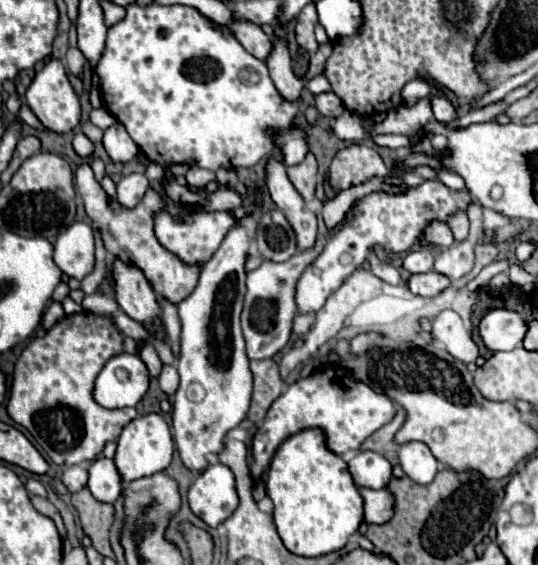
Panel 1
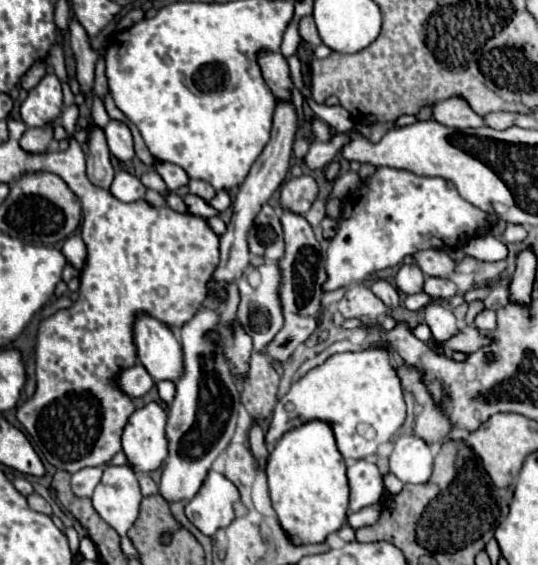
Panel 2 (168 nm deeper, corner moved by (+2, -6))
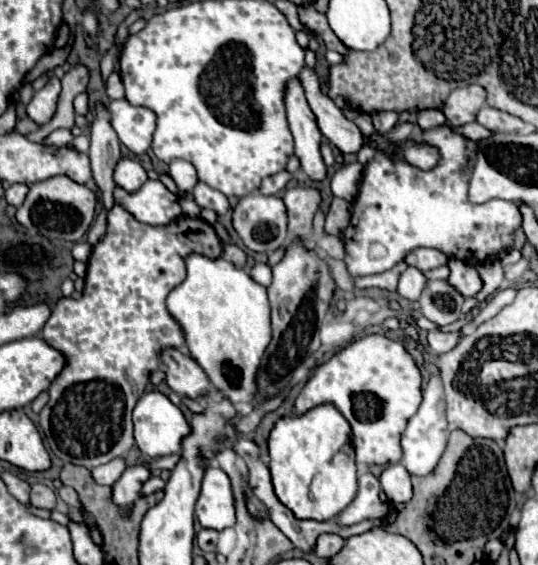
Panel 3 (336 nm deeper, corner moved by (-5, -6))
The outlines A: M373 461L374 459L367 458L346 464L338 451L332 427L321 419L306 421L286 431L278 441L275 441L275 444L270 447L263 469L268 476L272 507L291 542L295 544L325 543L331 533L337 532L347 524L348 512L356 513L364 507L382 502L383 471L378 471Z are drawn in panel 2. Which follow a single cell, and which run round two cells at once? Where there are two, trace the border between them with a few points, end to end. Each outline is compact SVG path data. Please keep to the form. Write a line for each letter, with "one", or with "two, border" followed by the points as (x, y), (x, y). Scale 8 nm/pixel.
A: two, border (348, 464), (346, 466), (346, 477), (349, 489), (349, 511)

